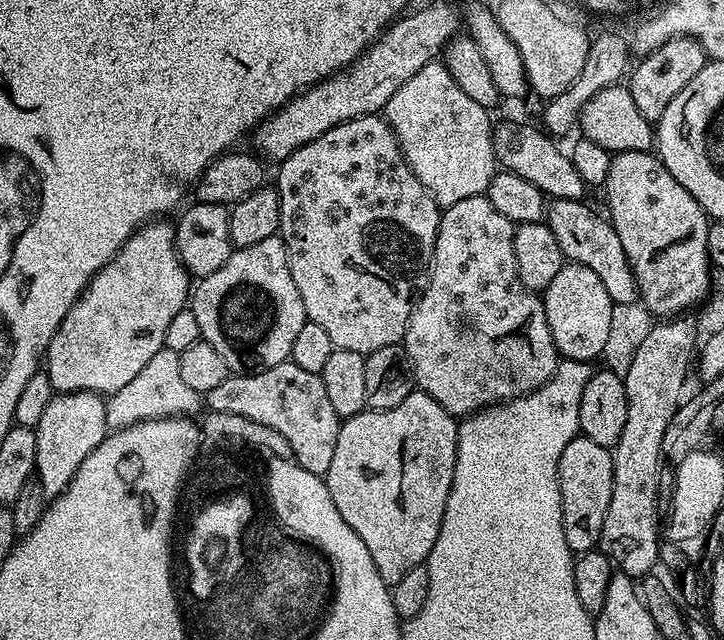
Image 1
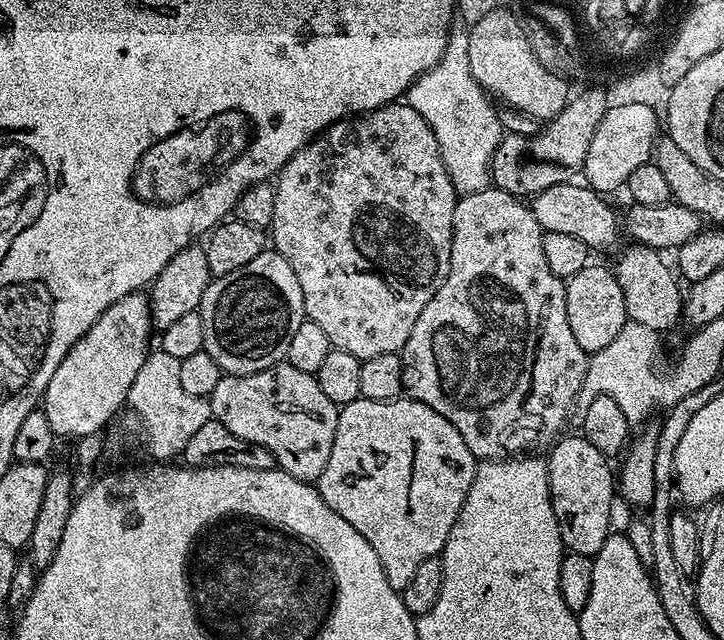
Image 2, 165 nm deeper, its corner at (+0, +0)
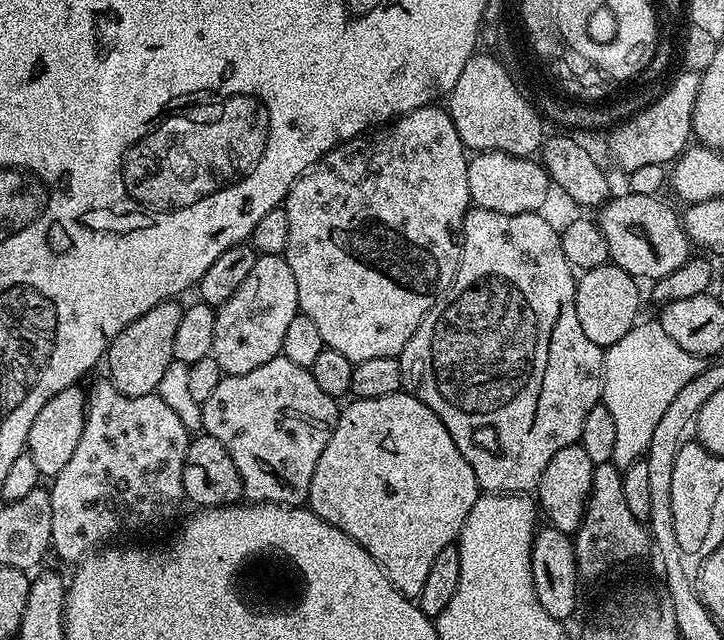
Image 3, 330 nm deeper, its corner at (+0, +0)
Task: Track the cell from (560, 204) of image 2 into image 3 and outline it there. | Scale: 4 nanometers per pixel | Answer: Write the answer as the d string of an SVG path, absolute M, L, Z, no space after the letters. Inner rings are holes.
M633 191L627 195L613 195L598 212L598 223L608 243L608 259L626 270L626 274L655 282L690 259L690 241L684 221L681 213L660 200L659 195L647 196Z

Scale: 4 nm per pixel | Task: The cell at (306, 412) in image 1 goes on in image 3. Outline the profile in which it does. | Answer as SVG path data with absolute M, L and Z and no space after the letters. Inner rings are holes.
M281 354L246 374L221 375L218 387L201 407L200 423L203 431L218 438L218 442L226 446L226 454L234 458L234 466L238 466L242 478L245 501L300 506L308 499L314 466L318 466L318 458L322 458L322 450L326 450L326 442L330 442L330 434L334 434L337 415L337 401L319 388L311 371Z

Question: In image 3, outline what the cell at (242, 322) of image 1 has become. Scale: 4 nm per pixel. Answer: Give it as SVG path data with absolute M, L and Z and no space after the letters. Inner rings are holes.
M257 255L242 286L216 308L211 356L218 362L221 373L246 374L262 366L262 362L281 355L282 338L286 338L286 329L299 312L298 286L283 256Z

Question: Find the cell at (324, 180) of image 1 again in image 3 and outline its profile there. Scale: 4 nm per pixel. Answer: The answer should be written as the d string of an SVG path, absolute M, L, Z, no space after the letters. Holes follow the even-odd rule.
M440 106L415 108L412 112L407 112L405 116L395 117L383 126L361 132L360 135L350 138L344 144L331 148L313 168L309 168L296 179L294 186L290 186L288 196L282 205L286 210L286 219L290 226L283 258L290 266L294 274L294 282L298 286L300 312L306 318L310 318L310 322L314 322L314 327L322 333L325 348L338 350L338 354L350 358L353 364L366 362L366 358L399 357L406 342L410 342L410 338L418 330L422 318L451 289L460 265L458 241L464 230L464 219L472 204L467 181L470 156L454 126L450 113L443 107L436 107Z

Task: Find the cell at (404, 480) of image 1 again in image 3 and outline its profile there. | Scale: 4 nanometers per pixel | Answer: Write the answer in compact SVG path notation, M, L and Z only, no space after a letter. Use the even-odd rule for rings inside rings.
M401 390L394 394L386 394L386 398L353 399L351 403L339 409L334 434L330 434L330 442L326 442L326 450L322 450L322 458L318 458L318 466L314 466L314 478L310 478L307 507L312 509L313 516L322 518L330 526L342 530L350 538L354 538L358 546L365 548L400 593L409 598L418 598L422 594L422 586L426 583L426 578L430 575L430 566L434 563L434 558L438 558L441 550L453 547L457 543L462 526L474 506L476 497L481 495L482 489L474 478L474 470L470 462L466 462L466 458L462 458L462 450L454 446L454 438L450 438L450 430L446 430L438 414L434 414L430 406L418 402L418 398Z

